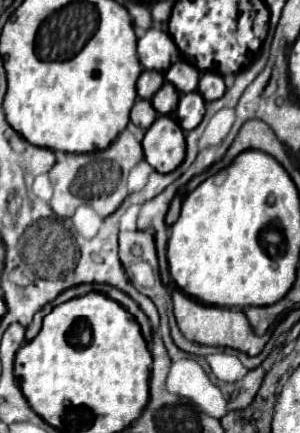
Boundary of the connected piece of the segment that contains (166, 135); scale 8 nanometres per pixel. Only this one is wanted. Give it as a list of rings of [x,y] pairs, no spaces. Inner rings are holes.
[[[160,115],[146,131],[142,139],[144,159],[158,171],[170,173],[184,159],[184,131],[182,127],[168,115]]]

